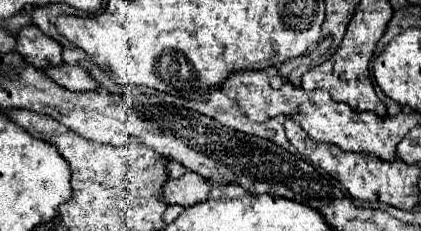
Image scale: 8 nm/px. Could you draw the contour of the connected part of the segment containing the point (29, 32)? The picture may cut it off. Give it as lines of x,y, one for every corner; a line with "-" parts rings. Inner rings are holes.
27,25
17,35
17,53
37,69
45,69
47,65
61,65
63,47
41,33
37,25

